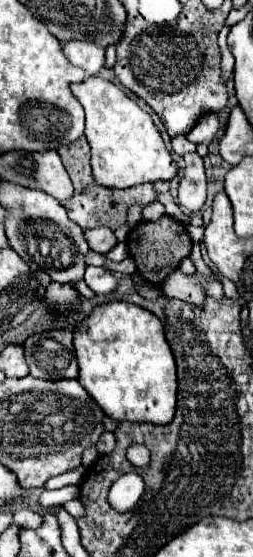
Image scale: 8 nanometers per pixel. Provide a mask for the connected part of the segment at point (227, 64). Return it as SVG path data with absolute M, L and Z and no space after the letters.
M224 26L220 30L220 36L218 36L218 44L220 44L220 52L222 52L222 82L228 82L232 70L234 70L234 56L230 54L228 50L228 44L226 44L226 36L228 36L230 28Z

